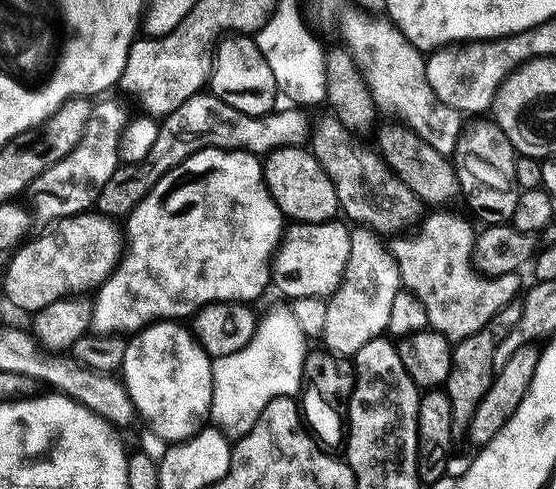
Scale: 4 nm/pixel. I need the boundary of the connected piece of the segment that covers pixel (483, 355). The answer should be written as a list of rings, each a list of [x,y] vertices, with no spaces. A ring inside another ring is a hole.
[[[515,302],[504,306],[495,314],[492,319],[476,334],[468,338],[457,341],[453,345],[451,354],[450,373],[444,385],[444,391],[448,399],[452,402],[452,422],[454,423],[455,437],[462,438],[469,433],[470,423],[476,408],[480,406],[480,398],[488,394],[488,386],[492,386],[494,381],[496,350],[498,343],[510,335],[510,331],[520,322],[522,317],[522,305]]]

